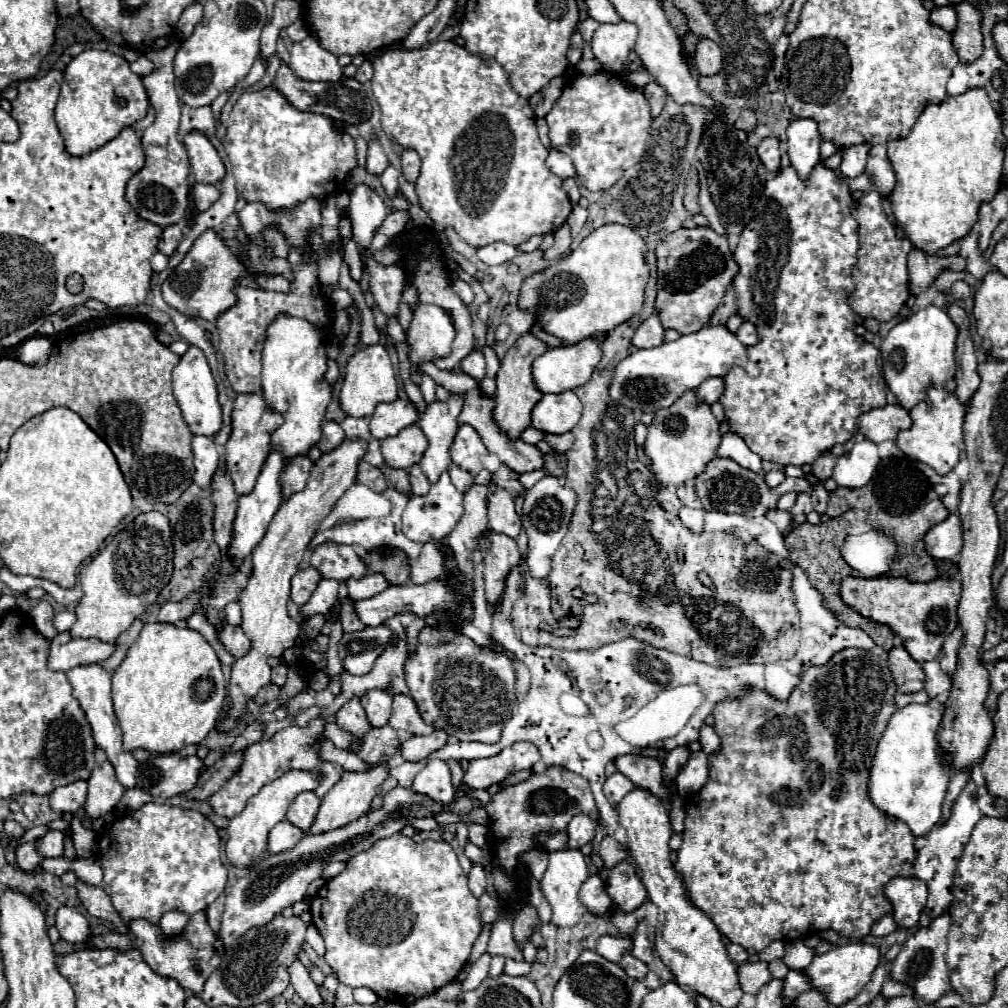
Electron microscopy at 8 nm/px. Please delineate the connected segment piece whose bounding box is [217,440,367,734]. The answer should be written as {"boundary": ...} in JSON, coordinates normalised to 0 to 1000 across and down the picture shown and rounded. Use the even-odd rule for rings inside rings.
{"boundary":[[[342,437],[336,444],[332,444],[330,448],[324,448],[320,450],[309,464],[309,472],[307,472],[307,478],[303,482],[303,486],[291,490],[289,494],[285,494],[279,504],[275,506],[275,510],[271,512],[261,536],[253,542],[253,548],[249,550],[249,571],[245,575],[245,583],[239,587],[239,593],[237,593],[237,599],[239,599],[239,605],[241,605],[241,619],[239,623],[243,625],[243,629],[247,631],[249,635],[249,645],[241,651],[241,653],[235,653],[231,663],[229,663],[229,675],[227,675],[227,704],[223,708],[223,712],[219,714],[219,718],[215,720],[215,724],[219,728],[225,728],[225,726],[231,726],[241,714],[243,714],[243,708],[245,708],[245,696],[249,696],[255,687],[265,681],[269,677],[269,661],[265,659],[265,653],[267,651],[279,651],[283,643],[291,641],[293,639],[293,633],[297,631],[297,619],[293,619],[287,609],[285,609],[285,593],[287,593],[287,583],[289,583],[289,573],[293,571],[295,567],[295,562],[301,554],[301,550],[305,548],[305,542],[309,538],[309,534],[313,532],[313,528],[316,526],[316,520],[318,516],[328,508],[328,504],[334,500],[334,496],[342,490],[342,486],[354,476],[354,464],[356,464],[356,458],[360,456],[364,448],[364,438],[362,437]]]}

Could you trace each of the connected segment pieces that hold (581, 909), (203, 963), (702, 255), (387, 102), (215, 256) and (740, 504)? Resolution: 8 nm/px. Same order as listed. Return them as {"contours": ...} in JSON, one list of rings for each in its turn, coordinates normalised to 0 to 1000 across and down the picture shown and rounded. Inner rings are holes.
{"contours":[[[[557,843],[545,847],[545,861],[541,863],[541,873],[537,873],[537,883],[549,901],[547,915],[551,919],[570,919],[582,905],[582,901],[574,893],[574,881],[582,873],[582,869],[582,855],[574,843]]],[[[195,905],[189,909],[186,921],[180,925],[182,933],[178,933],[178,935],[168,935],[160,927],[160,923],[146,913],[132,913],[128,921],[134,927],[134,937],[142,944],[142,952],[148,956],[148,960],[152,964],[158,964],[158,968],[170,968],[172,972],[178,972],[178,978],[184,984],[197,986],[201,982],[201,976],[205,974],[205,970],[219,956],[221,938],[215,933],[215,929],[209,925],[209,921],[205,919],[203,905]],[[213,940],[217,940],[217,944]]],[[[697,224],[688,228],[676,226],[654,240],[650,252],[654,266],[652,312],[658,325],[668,325],[674,331],[695,327],[715,300],[721,282],[731,272],[731,262],[723,248],[721,236]]],[[[432,42],[432,44],[428,44],[428,46],[420,48],[420,50],[410,50],[410,52],[392,48],[392,50],[384,50],[382,54],[378,54],[376,58],[370,60],[370,79],[368,79],[368,85],[370,85],[372,97],[374,97],[374,101],[378,105],[380,131],[384,135],[388,135],[390,141],[398,143],[400,147],[410,147],[418,155],[418,171],[416,171],[416,179],[412,181],[412,190],[414,190],[416,202],[426,212],[426,216],[430,218],[430,222],[432,222],[434,228],[451,226],[451,230],[463,242],[467,242],[471,246],[477,246],[477,244],[483,244],[487,240],[493,240],[493,238],[509,242],[509,244],[515,244],[515,242],[523,240],[531,232],[537,232],[537,234],[539,232],[549,232],[549,230],[553,230],[561,222],[561,218],[566,212],[566,198],[564,198],[563,190],[559,188],[559,179],[555,175],[551,175],[543,167],[543,163],[541,163],[541,159],[545,155],[545,147],[539,145],[537,139],[535,139],[535,135],[533,135],[531,111],[525,105],[525,99],[519,97],[519,95],[515,95],[507,87],[503,71],[491,60],[481,60],[481,58],[477,58],[473,54],[463,52],[461,48],[457,48],[457,46],[449,44],[449,42]],[[477,91],[483,93],[483,107],[479,107],[481,103],[479,103],[479,97],[477,97]]],[[[273,224],[261,228],[261,238],[263,242],[253,242],[249,236],[239,238],[239,256],[233,248],[229,248],[223,242],[223,236],[219,230],[205,228],[201,234],[197,234],[184,254],[184,258],[174,266],[170,276],[166,276],[160,284],[164,300],[178,308],[184,313],[189,315],[201,315],[201,317],[213,317],[225,306],[235,302],[233,286],[237,284],[235,278],[247,276],[251,272],[263,272],[263,274],[281,274],[287,280],[293,278],[293,268],[289,266],[285,254],[289,252],[289,242],[285,242],[285,236],[281,230],[277,230]],[[265,246],[269,246],[269,254],[265,254]]],[[[709,454],[701,460],[701,466],[689,474],[689,488],[697,500],[699,506],[715,506],[715,508],[729,508],[737,512],[757,512],[761,506],[765,506],[773,492],[779,488],[807,488],[807,480],[799,474],[779,474],[769,486],[763,486],[759,476],[739,464],[735,464],[731,458],[723,454]]]]}

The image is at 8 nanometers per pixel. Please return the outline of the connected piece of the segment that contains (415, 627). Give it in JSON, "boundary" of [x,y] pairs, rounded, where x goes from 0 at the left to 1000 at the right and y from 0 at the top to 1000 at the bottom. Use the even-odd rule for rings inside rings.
{"boundary":[[[414,613],[406,623],[404,623],[404,643],[406,643],[406,651],[412,649],[412,643],[416,641],[416,627],[422,623],[422,615]]]}

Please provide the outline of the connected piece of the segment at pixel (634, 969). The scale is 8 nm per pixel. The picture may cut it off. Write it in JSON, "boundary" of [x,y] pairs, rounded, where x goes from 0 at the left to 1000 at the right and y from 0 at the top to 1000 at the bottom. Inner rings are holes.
{"boundary":[[[620,946],[616,952],[614,952],[614,958],[622,964],[622,968],[626,968],[626,970],[630,970],[630,972],[638,972],[638,968],[642,968],[642,956],[640,954],[636,954],[636,952],[632,952],[632,950],[628,950],[626,946]]]}

